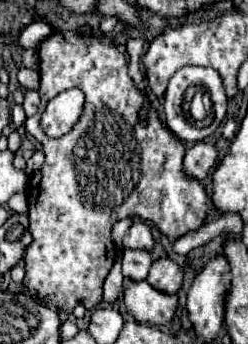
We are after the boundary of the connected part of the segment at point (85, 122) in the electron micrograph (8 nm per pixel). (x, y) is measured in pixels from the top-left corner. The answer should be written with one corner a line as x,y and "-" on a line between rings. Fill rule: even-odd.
53,31
37,47
39,55
39,111
25,121
25,131
31,133
43,147
45,163
37,177
29,179
27,201
29,201
29,231
33,243
25,251
25,279
23,285
35,289
47,301
59,309
71,313
77,301
83,301
87,309
93,309
103,299
103,281
109,275
115,253
109,253
109,227
125,217
141,217
143,221
155,223
159,233
167,235
169,241
177,241
187,233
199,231
207,217
209,195
205,187
187,171
183,171
185,143
161,121
159,113
149,105
147,123
141,125
139,113
147,97
137,89
133,79
127,75
125,55
115,47
113,39
105,33
73,33
73,31
-
65,89
81,89
85,93
85,107
69,131
59,139
49,139
41,125
41,113
45,105
-
137,179
137,183
127,181

